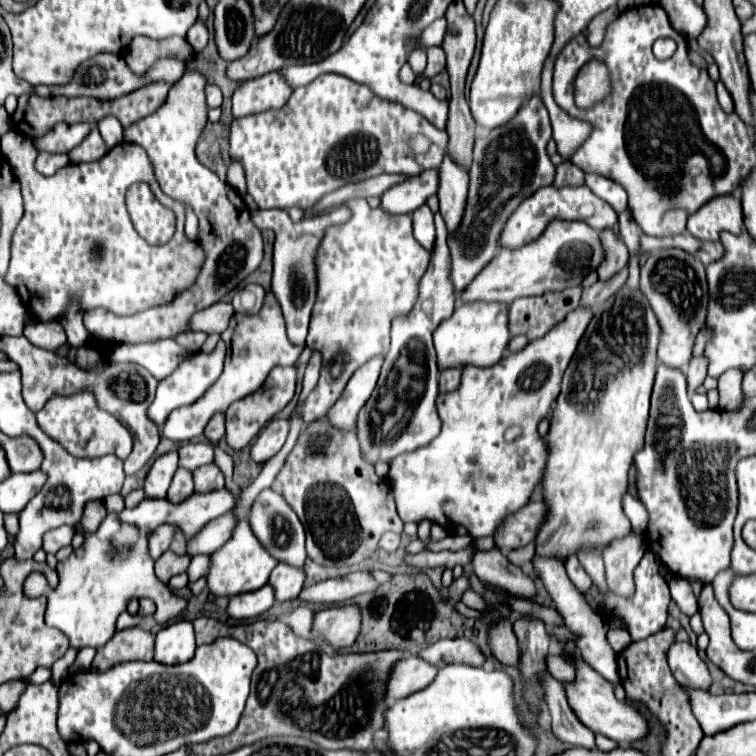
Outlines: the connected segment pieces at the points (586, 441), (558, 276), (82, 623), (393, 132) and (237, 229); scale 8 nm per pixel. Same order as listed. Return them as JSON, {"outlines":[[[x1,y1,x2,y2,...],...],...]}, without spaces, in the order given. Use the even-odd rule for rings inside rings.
{"outlines":[[[626,285,612,295,608,301,604,301,602,305,596,307,596,313,562,377,562,389,560,395,552,407,552,417,550,417,550,431,544,437,546,443,546,465,544,465,544,475,542,475,542,495,544,495,544,503,546,503,546,517,540,525,540,531,536,533,536,557,554,557,560,559,562,563,570,557,570,555,578,555,584,547,586,549,604,549,606,545,610,545,614,539,622,539,628,535,630,531,630,521,622,511,622,497,628,493,628,471,634,463,634,455,644,447,644,437,646,437,646,423,648,423,648,407,650,407,650,393,652,393,652,383,654,383,654,373,656,373,656,347,658,347,658,339,660,339,660,325,656,321,656,315,652,311,652,307,648,307,648,299,644,299,644,295,640,291,630,291]],[[554,219,536,241,524,245,518,251,500,251,500,255,496,255,492,263,480,271,480,275,476,275,476,279,460,293,460,297,464,303,512,303,518,297,562,291,566,287,580,285,584,275,602,263,602,257,604,251,598,241,598,233,592,227,588,227,584,221]],[[222,487,218,491,192,495,178,505,168,503,166,499,144,499,132,509,124,507,120,513,108,513,94,533,84,533,82,551,74,549,66,561,58,563,60,585,48,593,46,623,64,631,72,647,82,649,102,647,114,637,116,619,126,611,130,599,152,599,158,607,158,623,178,617,186,607,186,599,172,595,168,587,154,587,154,561,148,555,148,537,158,525,178,521,187,542,204,523,228,513,232,505,234,493,228,487]],[[336,73,320,75,306,87,294,89,292,97,282,109,238,117,232,121,230,127,230,157,242,161,248,179,248,193,260,209,306,209,322,195,336,191,346,183,358,183,380,173,416,177,426,169,440,167,446,145,446,131,436,129,416,111,410,111,400,103,380,99,368,85,360,85],[416,135,424,135,426,139,430,139,430,147,422,153,414,153,410,147,410,141]],[[198,71,184,73,176,87,170,91,166,105,162,105,154,115,144,117,124,131,124,141,136,143,148,151,162,191,178,201,188,203,200,219,198,243,206,253,204,267,196,283,190,289,178,293,176,299,164,307,152,307,126,319,110,319,110,313,102,309,92,309,84,313,84,327,90,331,92,337,104,337,116,345,176,337,178,333,188,331,188,321,196,311,218,303,228,291,238,287,238,283,254,273,262,261,262,235,250,223,250,211,244,205,242,197,226,181,220,181,216,173,206,169,194,153,196,141,208,121,204,85,206,79]]]}

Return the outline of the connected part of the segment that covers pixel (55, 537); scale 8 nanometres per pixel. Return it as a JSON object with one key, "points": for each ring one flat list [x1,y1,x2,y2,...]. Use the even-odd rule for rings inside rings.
{"points":[[58,527,58,529,52,529,52,531,48,531,42,537,42,549,46,553,56,553,60,547,70,545,74,533,76,533,74,527]]}

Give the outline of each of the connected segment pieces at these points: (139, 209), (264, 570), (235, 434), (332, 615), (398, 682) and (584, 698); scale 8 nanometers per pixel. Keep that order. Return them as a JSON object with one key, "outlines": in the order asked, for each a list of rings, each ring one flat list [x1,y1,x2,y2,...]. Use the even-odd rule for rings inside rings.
{"outlines":[[[134,183,126,193,126,207,134,229,152,245,162,245,172,239,176,217,150,191,148,183]],[[248,519,240,521,234,527,228,543,224,543,218,551,214,551,210,559,212,563,206,575,206,583,210,593,216,597,232,597,238,593,260,589,262,585,268,583,272,569,278,565,278,561,272,559,272,555,268,555,268,551,264,551,264,547,260,547,260,541,256,541,256,537,252,535,252,529,248,527]],[[276,367,276,369,272,369,268,379,264,381,264,385,256,393,250,393,250,395,234,401,224,413,228,447,234,449,234,451,242,451,244,447,248,447,252,443,252,439,258,435,258,431,278,411,282,411,290,403,290,399,294,397,294,385,296,385,296,369,294,367]],[[356,605,326,607,314,613,312,631,338,649,350,647,360,631,360,611,356,611]],[[410,655,408,659,400,659,390,669,390,675,386,681,384,703,392,705,396,699,408,697,408,695,424,689,436,677,436,671,438,671,438,667,424,663,416,655]],[[564,647,562,649,562,655,576,669,574,681,572,683,564,683,564,691,566,691,568,705,572,707,572,711,576,713,576,717,588,729,592,729,594,733,602,733,604,737,620,743,622,747,630,747,630,743,646,737,646,733,648,733,646,719,628,701,618,701,616,695,614,695,614,687,602,675,598,675,574,649]]]}

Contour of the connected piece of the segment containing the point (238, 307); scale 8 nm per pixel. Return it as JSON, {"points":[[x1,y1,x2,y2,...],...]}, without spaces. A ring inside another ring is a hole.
{"points":[[248,283,246,287,238,289,234,299,232,299,232,307,236,313,258,313,264,301,264,287,256,285,256,283]]}

